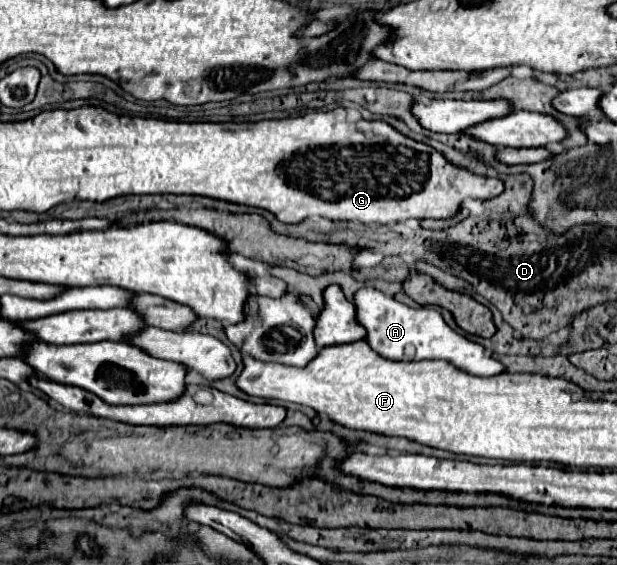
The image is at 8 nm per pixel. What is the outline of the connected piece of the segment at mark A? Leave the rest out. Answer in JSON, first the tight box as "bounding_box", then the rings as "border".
{"bounding_box":[353,287,505,377],"border":[[[363,287],[355,293],[353,305],[357,309],[357,321],[367,329],[367,343],[385,359],[393,361],[421,361],[421,359],[445,359],[453,363],[455,367],[461,367],[467,373],[489,377],[505,371],[505,367],[491,357],[491,353],[453,331],[441,317],[437,309],[429,307],[407,307],[399,301],[395,301],[389,295],[383,295],[381,291],[373,287]]]}

